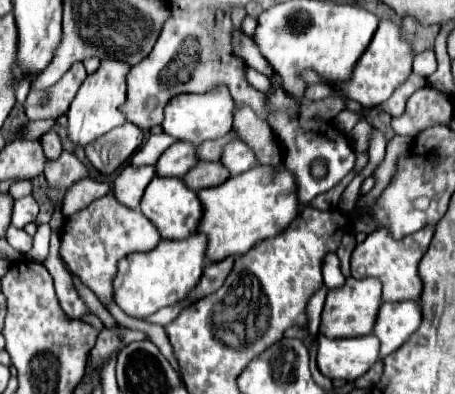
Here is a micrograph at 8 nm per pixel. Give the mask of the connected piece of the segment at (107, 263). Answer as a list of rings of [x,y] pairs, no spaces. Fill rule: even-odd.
[[[106,194],[84,210],[70,216],[62,224],[60,236],[60,256],[66,260],[72,274],[76,274],[102,302],[104,308],[112,302],[112,278],[116,274],[116,264],[130,252],[148,252],[160,242],[156,226],[138,210],[122,206],[112,194]]]

